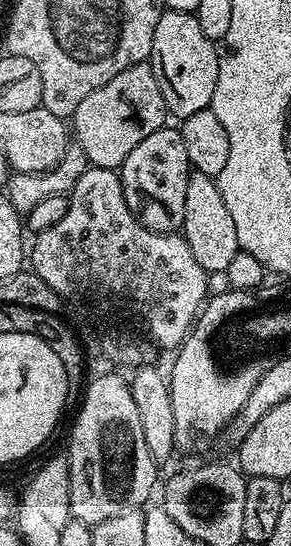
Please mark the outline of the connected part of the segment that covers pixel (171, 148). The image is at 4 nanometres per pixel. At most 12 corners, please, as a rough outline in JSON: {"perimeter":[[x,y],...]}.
{"perimeter":[[177,126],[144,137],[120,168],[149,231],[178,233],[192,168]]}

